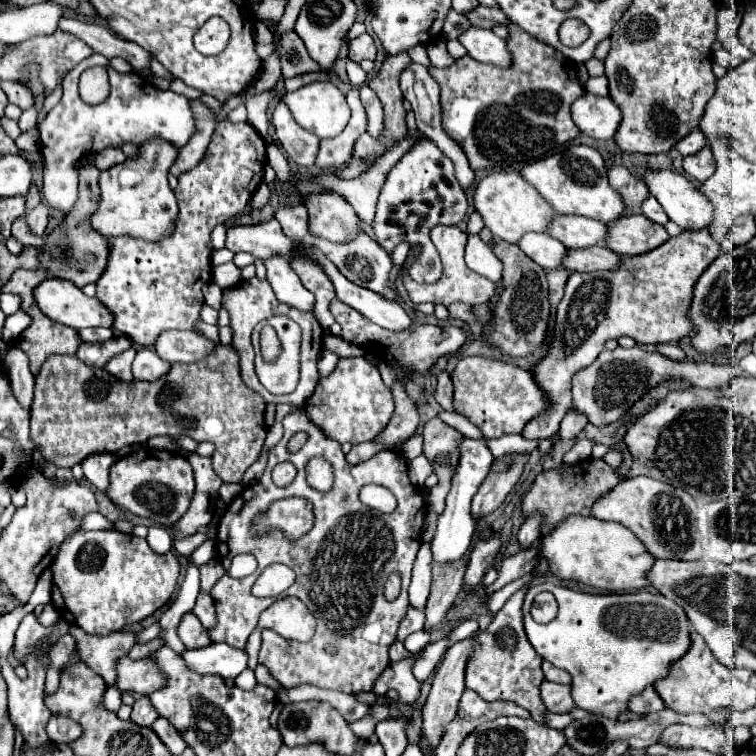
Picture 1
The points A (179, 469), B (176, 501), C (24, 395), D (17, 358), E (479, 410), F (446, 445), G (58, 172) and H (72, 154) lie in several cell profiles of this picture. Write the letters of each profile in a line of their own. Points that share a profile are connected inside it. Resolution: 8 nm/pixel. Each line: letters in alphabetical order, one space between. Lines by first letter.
A B
C D
E
F
G H

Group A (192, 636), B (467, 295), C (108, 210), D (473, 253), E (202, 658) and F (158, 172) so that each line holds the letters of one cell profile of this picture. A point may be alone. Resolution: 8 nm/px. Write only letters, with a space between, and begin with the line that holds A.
A
B
C F
D
E

